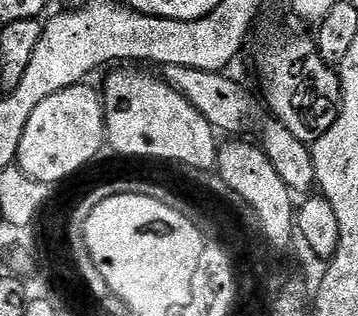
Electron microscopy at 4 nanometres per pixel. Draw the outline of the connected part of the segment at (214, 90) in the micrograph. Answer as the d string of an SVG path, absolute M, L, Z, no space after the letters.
M163 66L162 79L171 88L178 90L178 94L182 94L182 98L186 98L190 106L194 106L194 110L198 110L198 114L202 114L202 118L206 118L206 122L210 122L214 130L225 128L232 132L228 134L240 134L243 133L240 132L243 128L249 128L250 131L257 132L260 135L259 147L264 149L266 158L274 162L278 178L282 178L282 182L286 182L286 186L294 194L308 194L317 187L311 147L294 138L294 134L286 130L284 123L268 111L257 93L255 96L250 89L243 88L224 72L203 72L190 66Z

